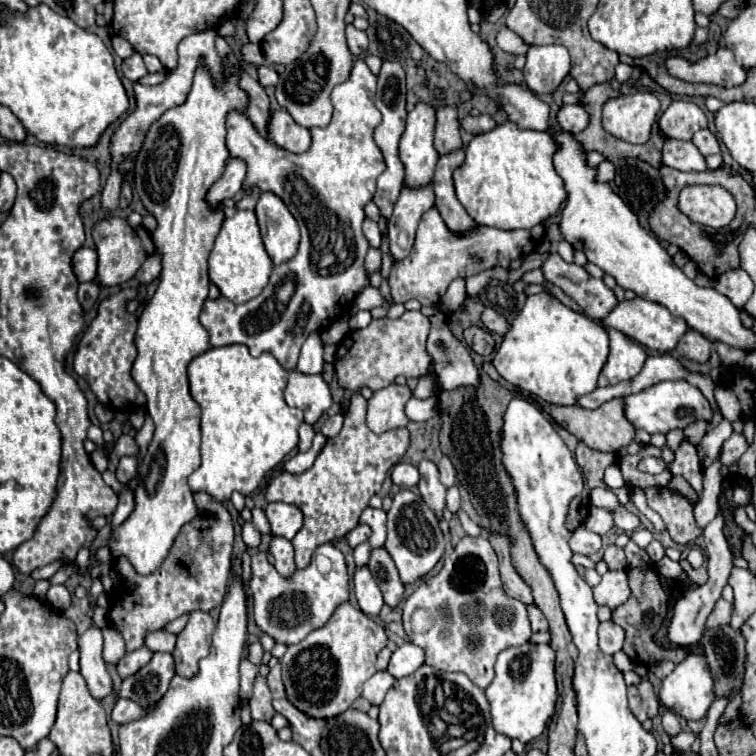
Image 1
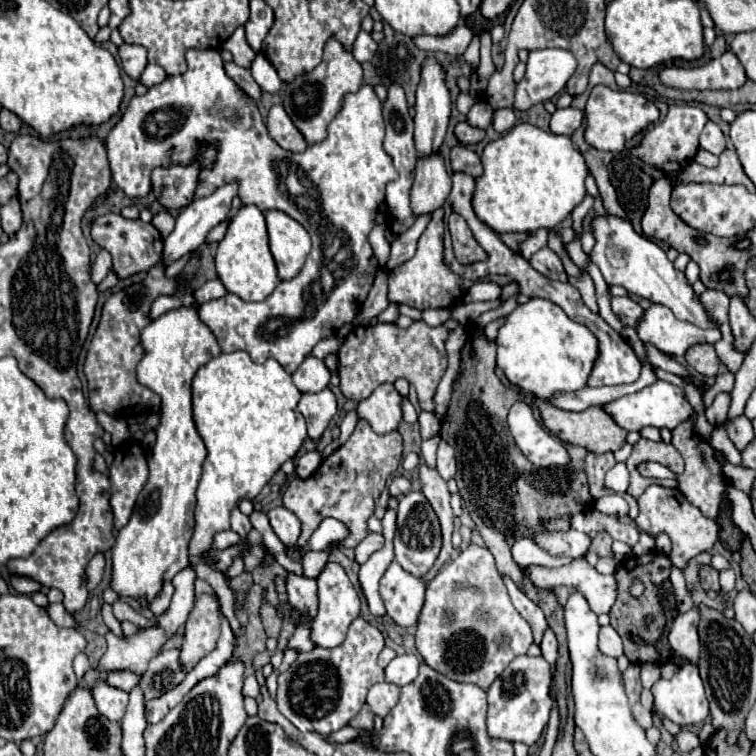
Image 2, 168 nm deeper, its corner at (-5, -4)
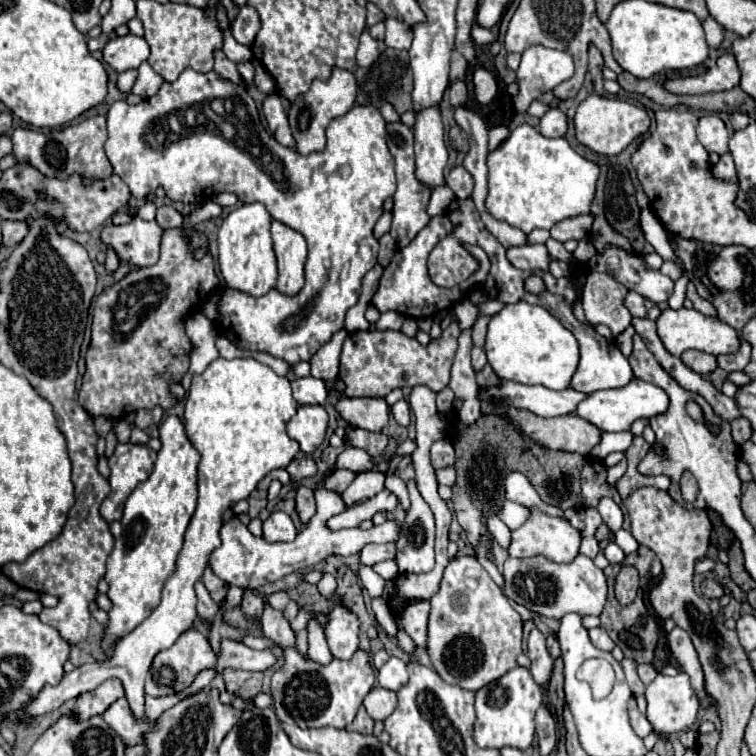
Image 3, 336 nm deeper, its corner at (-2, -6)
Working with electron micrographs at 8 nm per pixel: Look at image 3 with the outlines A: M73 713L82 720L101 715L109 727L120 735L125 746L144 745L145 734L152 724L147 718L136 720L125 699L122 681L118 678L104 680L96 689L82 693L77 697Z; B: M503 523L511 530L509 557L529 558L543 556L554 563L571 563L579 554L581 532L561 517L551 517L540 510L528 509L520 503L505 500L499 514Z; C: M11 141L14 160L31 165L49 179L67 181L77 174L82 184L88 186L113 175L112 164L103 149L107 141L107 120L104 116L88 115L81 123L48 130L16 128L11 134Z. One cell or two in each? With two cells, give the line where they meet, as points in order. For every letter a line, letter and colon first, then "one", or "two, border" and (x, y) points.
A: two, border (124, 697), (121, 696), (116, 699), (101, 716)
B: two, border (531, 510), (529, 517), (518, 528), (511, 530)
C: one

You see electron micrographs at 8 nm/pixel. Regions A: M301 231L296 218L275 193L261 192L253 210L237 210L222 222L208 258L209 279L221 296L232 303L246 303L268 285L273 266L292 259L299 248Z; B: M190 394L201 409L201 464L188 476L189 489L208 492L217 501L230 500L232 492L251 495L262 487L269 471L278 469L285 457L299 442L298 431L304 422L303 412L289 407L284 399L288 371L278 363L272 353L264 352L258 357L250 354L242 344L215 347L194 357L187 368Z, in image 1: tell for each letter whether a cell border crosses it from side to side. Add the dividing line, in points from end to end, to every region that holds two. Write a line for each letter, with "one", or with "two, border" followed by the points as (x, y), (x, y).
A: two, border (253, 209), (265, 251), (273, 265)
B: one

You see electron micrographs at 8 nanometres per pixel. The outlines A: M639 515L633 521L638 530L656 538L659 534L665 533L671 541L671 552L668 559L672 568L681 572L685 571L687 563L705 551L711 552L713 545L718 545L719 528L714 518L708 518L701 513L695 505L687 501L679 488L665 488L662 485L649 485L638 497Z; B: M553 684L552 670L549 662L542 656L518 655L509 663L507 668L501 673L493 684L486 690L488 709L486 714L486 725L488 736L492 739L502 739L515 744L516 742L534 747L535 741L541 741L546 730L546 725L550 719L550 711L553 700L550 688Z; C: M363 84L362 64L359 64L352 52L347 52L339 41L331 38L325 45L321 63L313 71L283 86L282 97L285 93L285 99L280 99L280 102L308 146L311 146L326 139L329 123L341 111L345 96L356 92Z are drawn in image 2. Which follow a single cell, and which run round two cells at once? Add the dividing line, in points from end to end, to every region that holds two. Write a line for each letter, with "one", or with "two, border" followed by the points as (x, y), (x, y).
A: one
B: one
C: one

